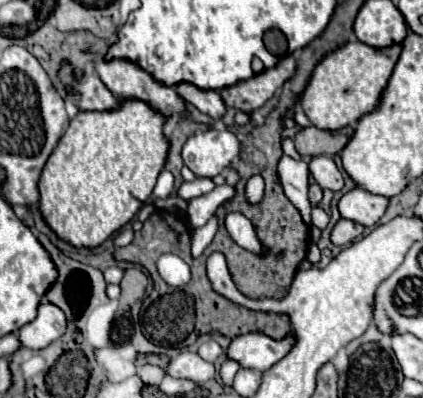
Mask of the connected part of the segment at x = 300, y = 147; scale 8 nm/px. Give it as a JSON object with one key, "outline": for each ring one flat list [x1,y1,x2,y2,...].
{"outline":[[314,125,300,129,294,137,296,143,296,151,300,155,336,155,340,153,340,149,344,149,344,145,348,143,348,139,352,137,352,127,342,127,338,131,322,131]]}

